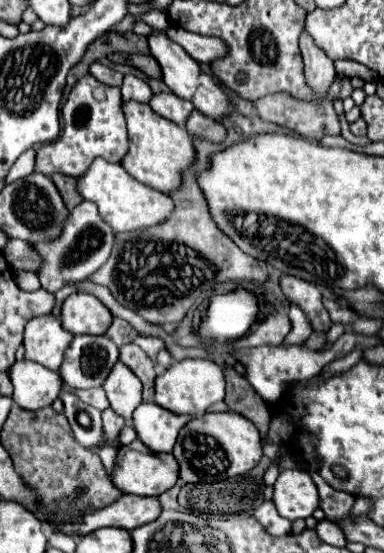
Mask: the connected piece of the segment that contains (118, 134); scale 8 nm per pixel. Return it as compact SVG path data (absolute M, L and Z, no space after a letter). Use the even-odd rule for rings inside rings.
M92 75L82 77L72 87L66 105L62 107L62 121L64 127L60 137L42 145L36 155L36 169L48 177L54 173L82 177L96 157L104 157L110 163L122 163L124 153L128 153L126 117L118 87L104 85Z

